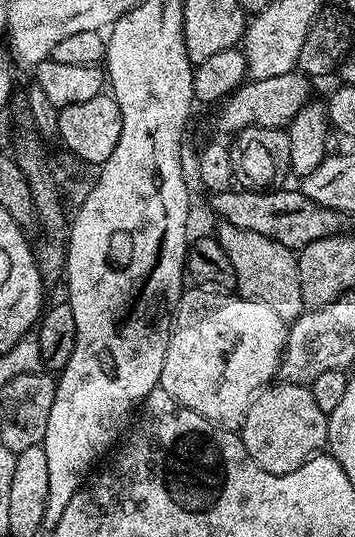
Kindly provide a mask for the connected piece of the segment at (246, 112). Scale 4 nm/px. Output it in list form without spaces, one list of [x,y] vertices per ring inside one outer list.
[[[299,70],[282,73],[282,77],[266,77],[245,81],[215,108],[216,123],[224,131],[235,133],[248,127],[287,128],[288,123],[313,98],[309,76]]]

